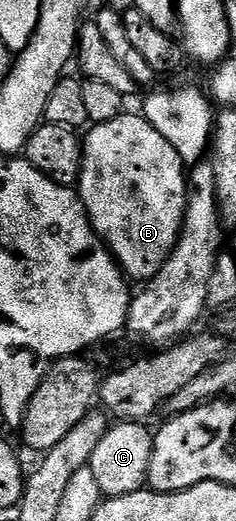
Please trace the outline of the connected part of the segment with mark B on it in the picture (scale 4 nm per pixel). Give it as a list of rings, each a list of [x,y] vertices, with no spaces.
[[[123,115],[112,119],[108,123],[94,125],[84,137],[84,144],[82,146],[82,173],[79,175],[76,182],[76,189],[82,198],[82,206],[86,208],[86,214],[90,216],[90,226],[98,232],[106,248],[113,253],[114,259],[118,262],[122,272],[126,274],[131,282],[139,281],[139,283],[145,283],[151,281],[160,271],[160,267],[164,267],[164,263],[174,254],[178,236],[182,233],[182,225],[186,222],[188,169],[180,159],[176,147],[172,147],[172,143],[168,143],[168,139],[164,139],[164,135],[160,135],[160,131],[156,131],[156,127],[152,127],[148,124],[145,116],[142,115],[138,115],[138,117]]]

